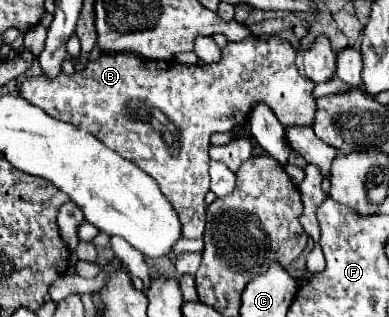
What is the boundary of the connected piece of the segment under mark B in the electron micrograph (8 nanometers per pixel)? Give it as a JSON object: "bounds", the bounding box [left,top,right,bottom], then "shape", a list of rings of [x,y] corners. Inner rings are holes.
{"bounds":[19,36,315,238],"shape":[[[247,36],[245,40],[241,42],[227,42],[227,46],[223,48],[223,58],[221,62],[217,64],[197,64],[197,66],[185,66],[185,64],[179,64],[179,62],[149,62],[145,58],[137,58],[135,54],[101,54],[97,60],[91,60],[87,64],[87,68],[83,72],[75,72],[75,74],[59,74],[57,78],[47,78],[47,76],[37,76],[37,78],[29,78],[23,82],[23,86],[19,88],[19,96],[27,98],[31,104],[39,106],[41,110],[45,110],[49,116],[57,118],[57,120],[63,120],[63,122],[69,122],[77,128],[85,128],[89,134],[93,134],[97,140],[101,140],[107,148],[115,150],[117,154],[121,154],[123,158],[127,158],[129,162],[141,166],[143,172],[147,172],[151,178],[157,180],[161,192],[165,194],[165,198],[171,202],[171,206],[175,208],[177,216],[179,216],[179,222],[181,222],[181,236],[183,238],[203,238],[203,232],[205,232],[205,194],[209,192],[210,177],[209,177],[209,147],[211,134],[215,132],[227,132],[227,130],[233,130],[237,124],[241,124],[247,114],[251,112],[253,104],[255,102],[265,102],[267,106],[273,108],[275,116],[279,118],[279,122],[289,128],[289,126],[311,126],[313,124],[313,118],[315,118],[315,98],[313,98],[313,82],[305,76],[301,76],[295,68],[295,50],[293,46],[287,42],[287,40],[281,40],[277,36],[267,36],[267,38],[259,38],[259,36]]]}

